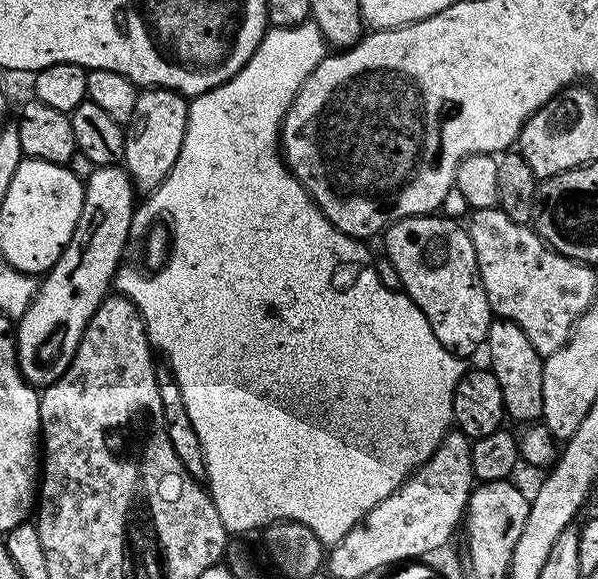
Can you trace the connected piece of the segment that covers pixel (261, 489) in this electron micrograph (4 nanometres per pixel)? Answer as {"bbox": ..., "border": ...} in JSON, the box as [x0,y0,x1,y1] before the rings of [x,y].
{"bbox":[124,21,464,545],"border":[[[312,21],[301,23],[298,27],[270,27],[256,53],[252,53],[236,77],[189,100],[188,129],[184,133],[184,145],[180,145],[180,157],[176,157],[176,165],[172,165],[172,173],[168,173],[166,180],[145,196],[146,203],[137,204],[132,224],[135,232],[145,232],[154,225],[149,223],[167,215],[172,232],[168,258],[163,266],[150,273],[154,275],[132,280],[124,291],[142,312],[151,348],[161,358],[162,355],[166,358],[163,359],[165,366],[170,368],[180,385],[184,409],[188,409],[192,429],[196,429],[196,437],[200,437],[200,449],[206,462],[205,482],[227,532],[257,532],[271,523],[289,521],[312,529],[323,545],[333,545],[340,542],[344,533],[348,533],[348,529],[359,523],[373,507],[380,505],[380,501],[397,489],[421,463],[428,461],[438,442],[451,430],[454,390],[463,377],[464,366],[459,356],[436,341],[436,333],[432,333],[428,317],[424,317],[409,295],[382,284],[376,273],[375,256],[370,255],[366,248],[369,246],[338,231],[336,225],[328,221],[280,154],[282,121],[300,85],[304,85],[308,73],[316,69],[327,51],[328,44]]]}

